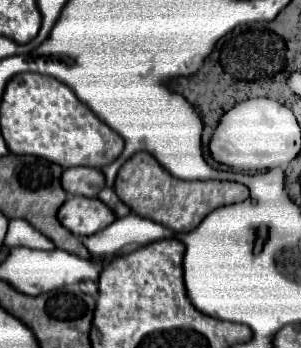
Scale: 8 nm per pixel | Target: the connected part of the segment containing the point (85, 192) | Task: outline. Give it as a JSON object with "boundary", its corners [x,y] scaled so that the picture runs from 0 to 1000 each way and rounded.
{"boundary":[[[249,477],[223,483],[203,506],[203,529],[223,557],[262,557],[289,569],[316,569],[349,540],[349,506],[322,483]]]}

